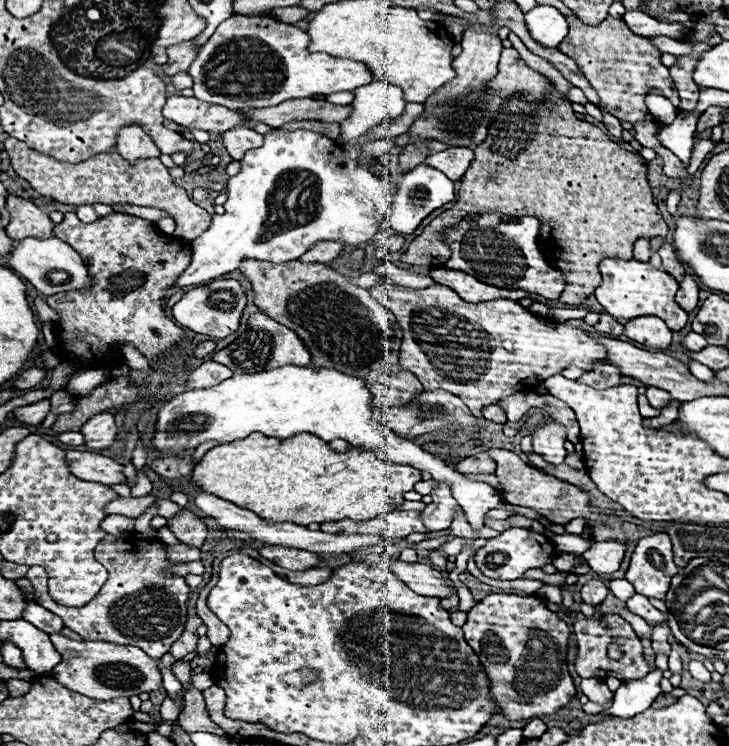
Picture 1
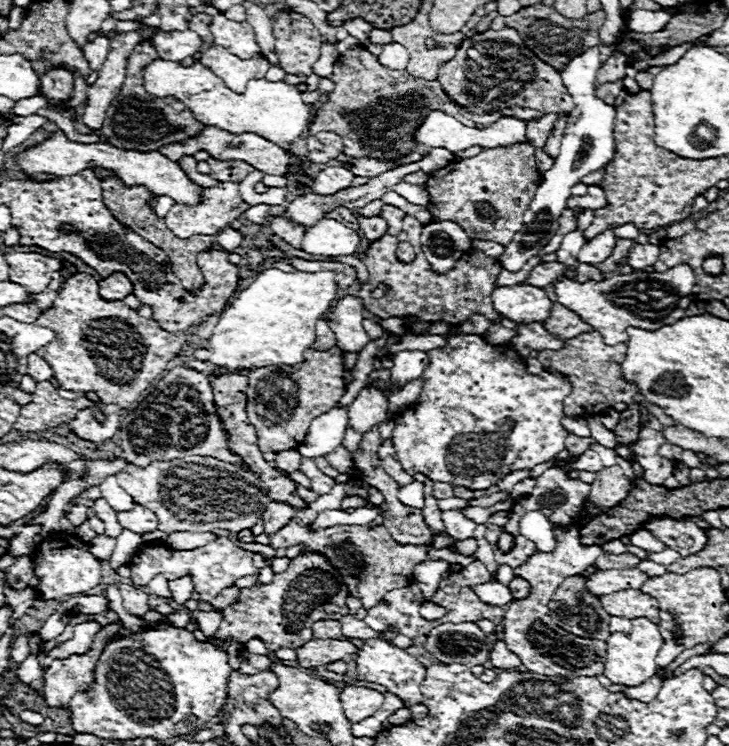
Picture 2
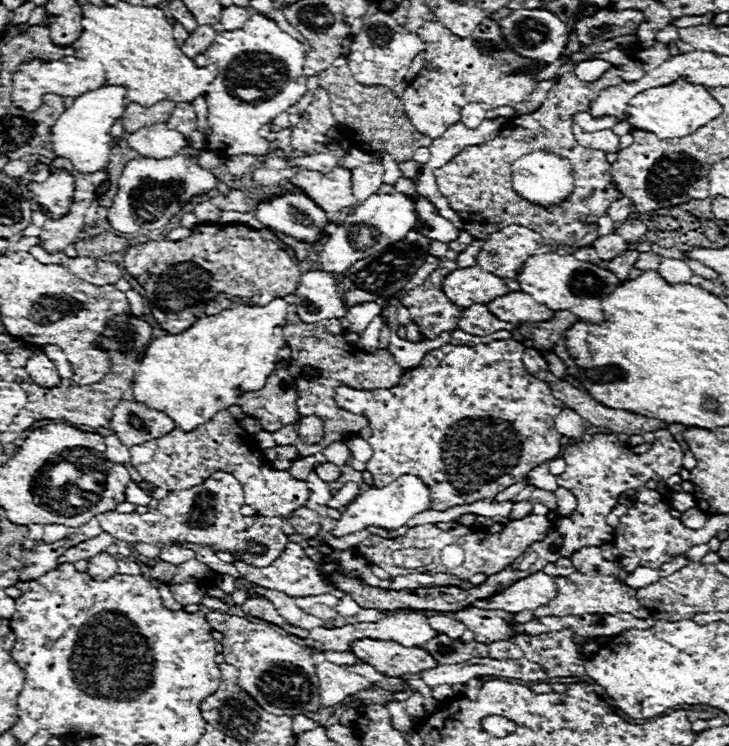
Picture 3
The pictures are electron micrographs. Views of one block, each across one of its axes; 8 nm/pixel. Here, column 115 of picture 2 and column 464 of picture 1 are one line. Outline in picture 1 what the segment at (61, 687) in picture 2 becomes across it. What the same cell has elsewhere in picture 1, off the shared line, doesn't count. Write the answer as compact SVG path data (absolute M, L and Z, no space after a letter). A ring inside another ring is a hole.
M488 594L468 612L468 622L462 630L490 680L490 700L498 704L508 720L556 714L576 696L566 664L570 628L556 612L546 608L542 596Z

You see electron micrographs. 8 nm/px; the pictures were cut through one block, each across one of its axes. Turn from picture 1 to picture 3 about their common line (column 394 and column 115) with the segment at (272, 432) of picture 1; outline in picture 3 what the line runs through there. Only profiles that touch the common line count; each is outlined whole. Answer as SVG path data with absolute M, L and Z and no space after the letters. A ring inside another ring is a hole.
M114 434L106 436L106 458L110 458L110 462L118 462L118 464L128 464L130 462L128 446L118 442L118 438Z

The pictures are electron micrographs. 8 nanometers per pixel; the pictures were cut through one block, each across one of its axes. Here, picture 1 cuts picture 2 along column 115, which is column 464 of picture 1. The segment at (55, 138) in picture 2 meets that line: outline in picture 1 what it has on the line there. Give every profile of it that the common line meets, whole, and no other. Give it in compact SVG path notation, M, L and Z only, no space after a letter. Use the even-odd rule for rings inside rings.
M452 146L452 148L444 150L444 152L430 154L424 160L424 164L442 170L452 180L460 180L464 176L464 172L468 170L468 166L472 164L472 160L474 160L474 152L470 148Z

